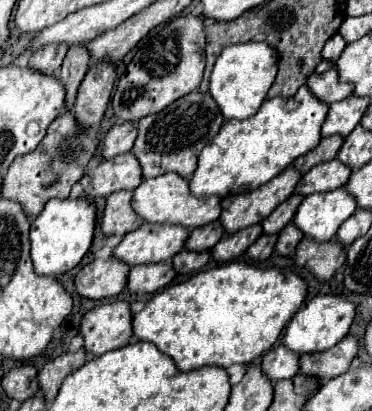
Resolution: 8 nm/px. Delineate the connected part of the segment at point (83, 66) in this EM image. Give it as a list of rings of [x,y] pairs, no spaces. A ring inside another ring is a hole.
[[[74,44],[68,48],[68,54],[64,58],[62,70],[58,74],[58,78],[64,82],[66,86],[66,108],[70,110],[78,92],[78,86],[88,70],[90,64],[90,52],[86,48],[86,44]]]

